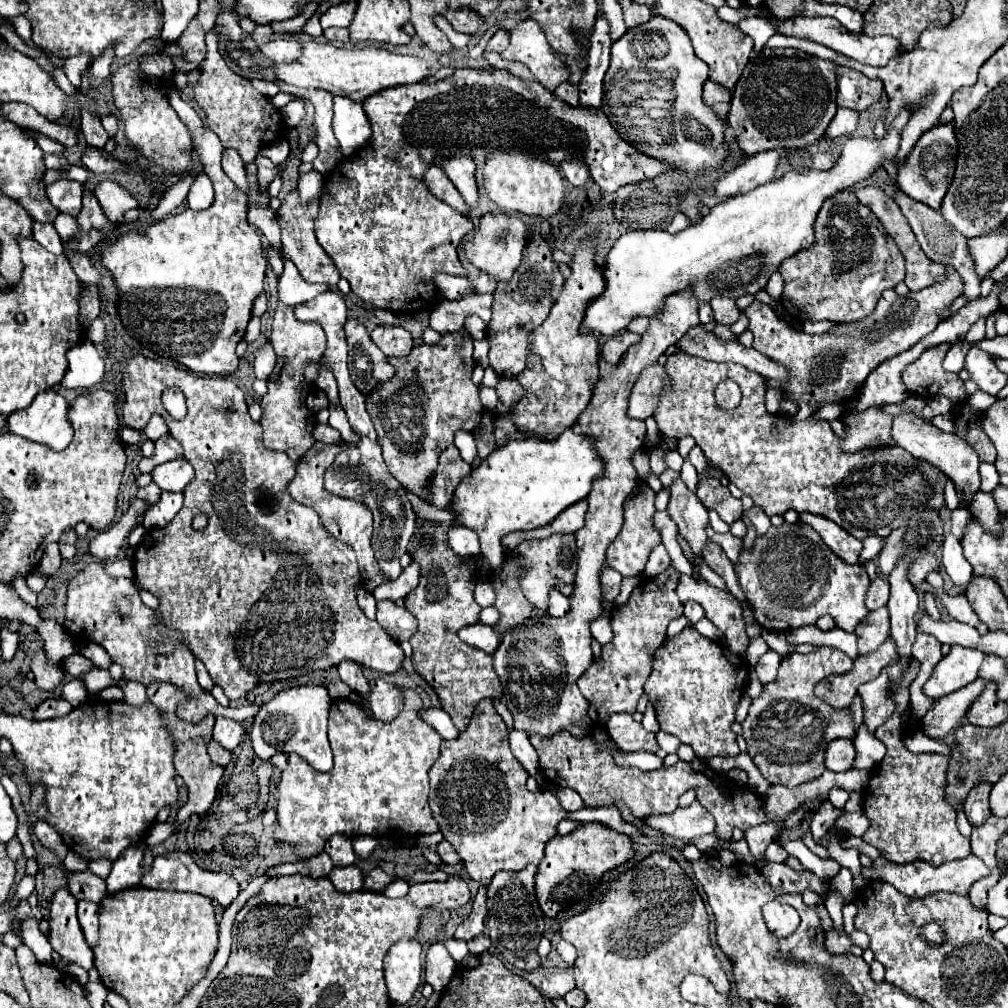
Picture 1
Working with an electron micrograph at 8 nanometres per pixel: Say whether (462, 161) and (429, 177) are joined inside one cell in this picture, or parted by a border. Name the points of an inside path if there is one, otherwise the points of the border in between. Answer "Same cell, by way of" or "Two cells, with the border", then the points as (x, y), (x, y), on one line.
Two cells, with the border (439, 164), (443, 172), (449, 177), (449, 180), (455, 184), (455, 188), (460, 192), (463, 200), (472, 209)

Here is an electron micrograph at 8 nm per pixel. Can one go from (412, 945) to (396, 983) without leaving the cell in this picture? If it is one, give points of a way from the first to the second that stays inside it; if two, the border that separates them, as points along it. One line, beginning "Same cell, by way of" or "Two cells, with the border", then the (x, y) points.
Same cell, by way of (401, 963)

